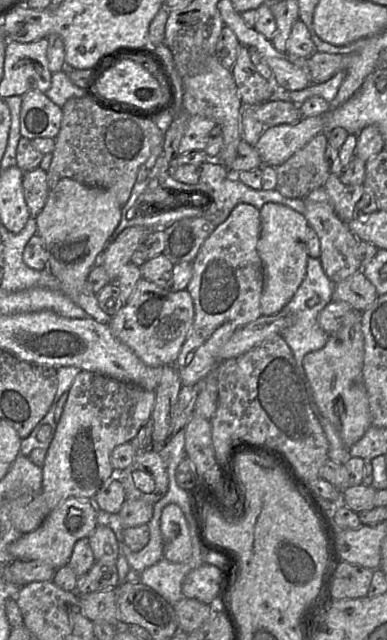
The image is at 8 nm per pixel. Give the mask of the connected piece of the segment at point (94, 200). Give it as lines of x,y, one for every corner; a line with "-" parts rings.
62,178
49,192
47,202
35,217
37,235
41,237
48,253
47,270
63,285
76,291
82,291
92,267
97,264
100,255
107,246
107,241
114,233
121,220
122,205
115,194
105,188
81,184
70,178

